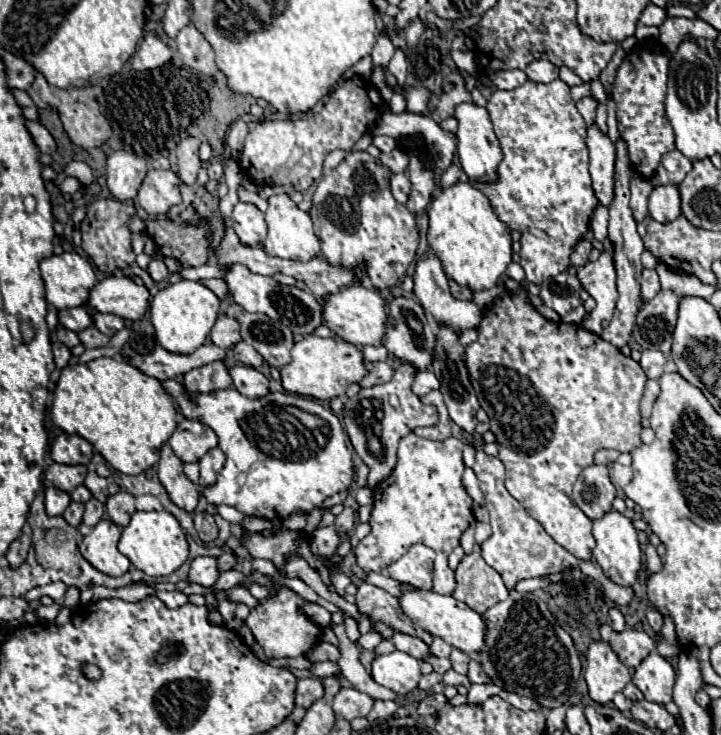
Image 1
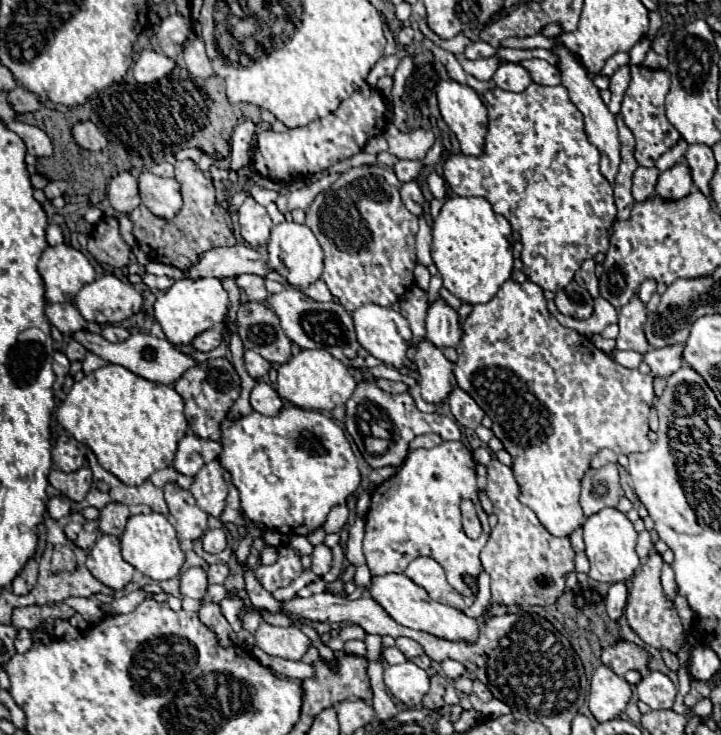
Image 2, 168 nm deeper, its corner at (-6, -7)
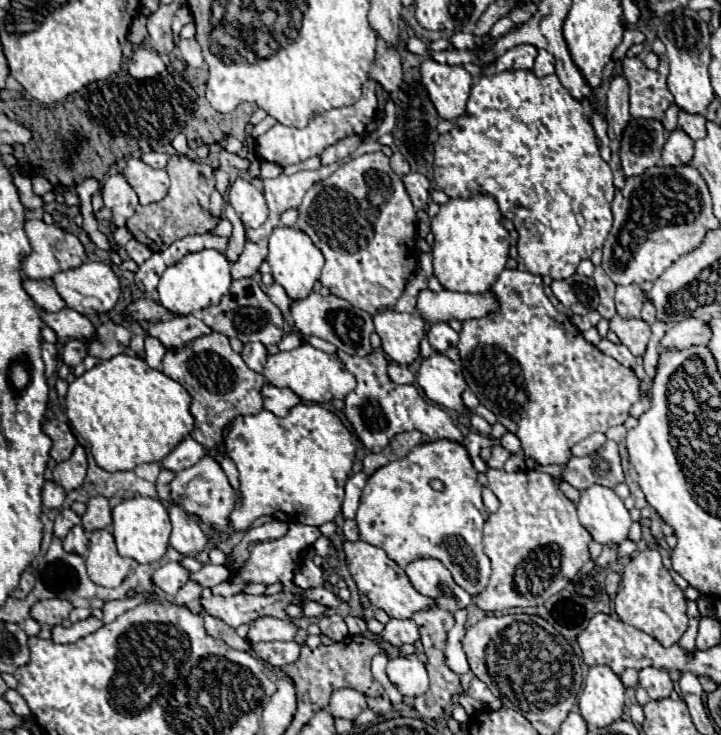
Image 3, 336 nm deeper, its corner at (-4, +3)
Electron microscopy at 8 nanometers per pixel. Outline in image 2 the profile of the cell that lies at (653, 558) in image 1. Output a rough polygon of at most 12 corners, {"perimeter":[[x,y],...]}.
{"perimeter":[[652,552],[632,578],[624,616],[652,648],[676,654],[686,640]]}

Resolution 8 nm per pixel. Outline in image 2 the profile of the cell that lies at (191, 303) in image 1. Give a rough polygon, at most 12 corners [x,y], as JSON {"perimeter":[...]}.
{"perimeter":[[176,280],[154,304],[172,344],[222,322],[222,280]]}

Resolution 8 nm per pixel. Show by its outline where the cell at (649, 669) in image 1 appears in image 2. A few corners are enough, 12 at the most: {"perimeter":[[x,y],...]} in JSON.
{"perimeter":[[652,670],[636,684],[652,710],[672,708],[678,690],[666,674]]}

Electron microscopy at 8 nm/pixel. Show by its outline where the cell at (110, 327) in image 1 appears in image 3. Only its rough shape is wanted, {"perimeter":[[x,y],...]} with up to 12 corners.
{"perimeter":[[114,322],[96,328],[88,352],[108,360],[128,350],[132,332]]}

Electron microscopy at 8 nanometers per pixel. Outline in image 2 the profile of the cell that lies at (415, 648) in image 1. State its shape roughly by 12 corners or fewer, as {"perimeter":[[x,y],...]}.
{"perimeter":[[396,638],[398,650],[406,656],[422,656],[424,648],[412,638]]}

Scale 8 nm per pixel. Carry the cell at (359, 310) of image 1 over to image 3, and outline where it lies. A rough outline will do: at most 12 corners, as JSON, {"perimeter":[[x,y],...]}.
{"perimeter":[[392,308],[372,316],[382,350],[398,364],[418,358],[424,320]]}

